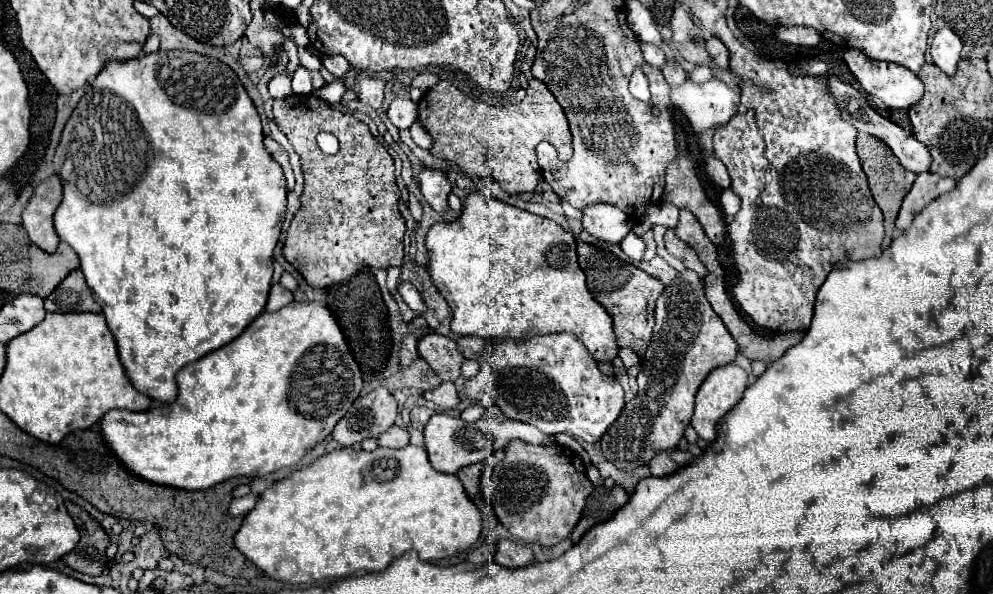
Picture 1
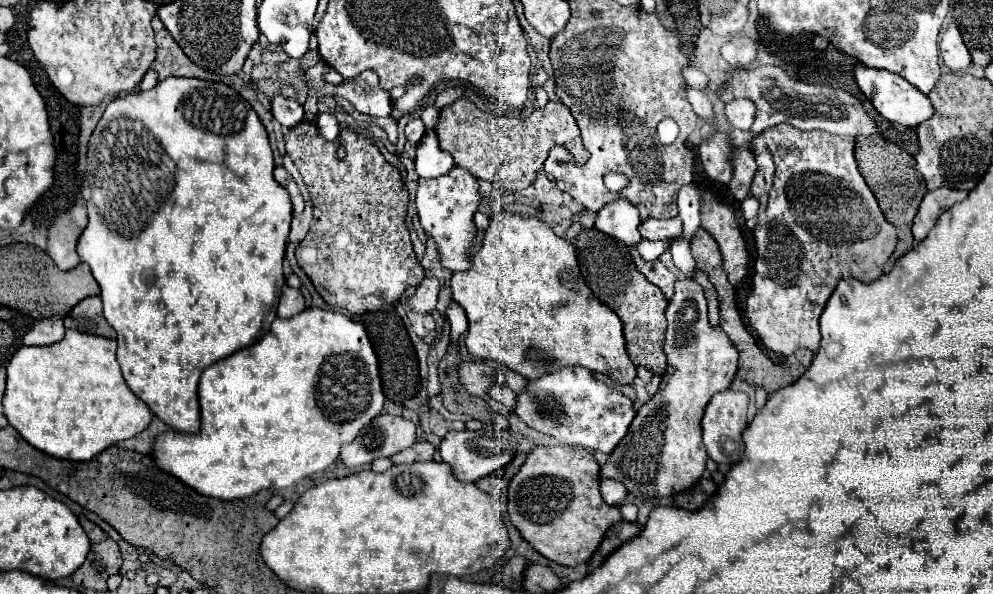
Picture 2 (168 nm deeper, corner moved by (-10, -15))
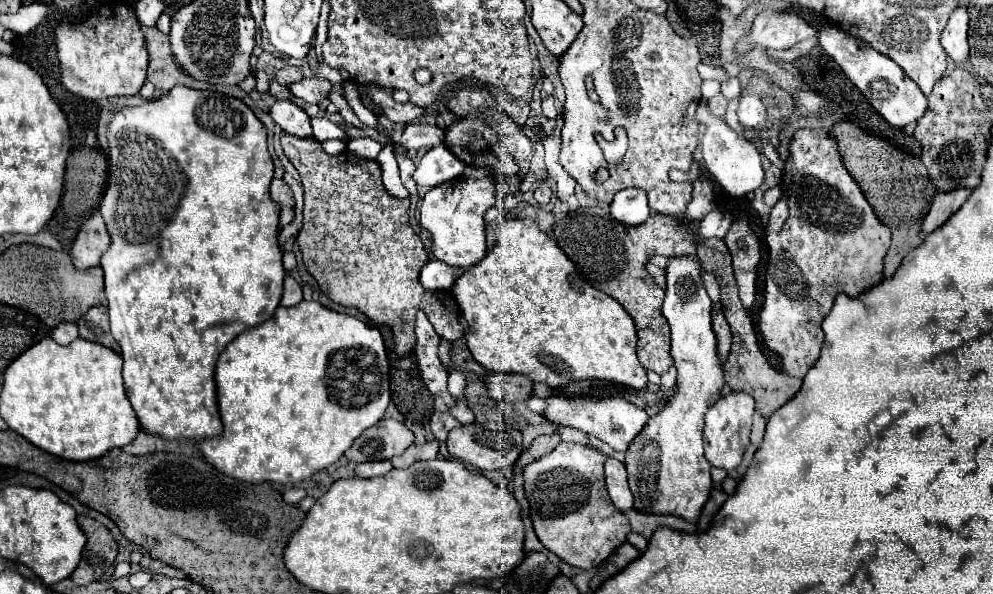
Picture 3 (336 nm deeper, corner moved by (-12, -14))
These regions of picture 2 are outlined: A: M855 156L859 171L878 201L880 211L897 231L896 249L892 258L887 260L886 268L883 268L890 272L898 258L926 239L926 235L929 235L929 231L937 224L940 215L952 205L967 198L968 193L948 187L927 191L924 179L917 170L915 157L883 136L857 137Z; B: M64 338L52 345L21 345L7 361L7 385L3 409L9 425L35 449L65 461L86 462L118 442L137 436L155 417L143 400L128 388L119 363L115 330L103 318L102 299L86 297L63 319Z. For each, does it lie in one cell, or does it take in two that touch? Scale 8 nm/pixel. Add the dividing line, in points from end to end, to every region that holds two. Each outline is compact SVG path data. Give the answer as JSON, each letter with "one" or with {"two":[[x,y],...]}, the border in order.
{"A":{"two":[[926,190],[910,228],[913,240],[916,243]]},"B":{"two":[[66,329],[72,328],[114,339]]}}

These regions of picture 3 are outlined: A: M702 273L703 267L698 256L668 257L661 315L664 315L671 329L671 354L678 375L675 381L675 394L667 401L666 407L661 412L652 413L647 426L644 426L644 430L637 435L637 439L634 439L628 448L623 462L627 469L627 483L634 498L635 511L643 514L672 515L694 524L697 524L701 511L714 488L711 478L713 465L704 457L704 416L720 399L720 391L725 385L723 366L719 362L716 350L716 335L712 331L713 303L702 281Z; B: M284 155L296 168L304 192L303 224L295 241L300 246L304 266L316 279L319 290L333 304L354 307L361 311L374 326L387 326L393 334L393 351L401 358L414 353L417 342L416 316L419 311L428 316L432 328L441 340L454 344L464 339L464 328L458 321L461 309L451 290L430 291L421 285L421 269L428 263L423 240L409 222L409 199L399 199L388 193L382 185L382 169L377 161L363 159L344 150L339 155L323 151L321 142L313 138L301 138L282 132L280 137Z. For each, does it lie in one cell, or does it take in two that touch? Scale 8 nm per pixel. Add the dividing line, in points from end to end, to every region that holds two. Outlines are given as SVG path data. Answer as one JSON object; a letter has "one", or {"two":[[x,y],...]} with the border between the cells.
{"A":"one","B":"one"}

